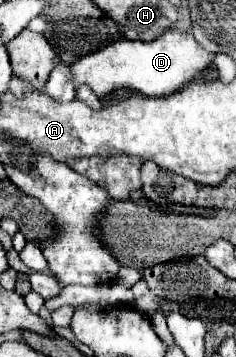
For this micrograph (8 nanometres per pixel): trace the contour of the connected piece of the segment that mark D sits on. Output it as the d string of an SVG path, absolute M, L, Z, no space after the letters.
M166 30L166 34L150 42L140 42L140 40L112 42L110 46L104 46L98 52L78 58L70 66L70 70L72 70L74 88L86 84L92 88L92 92L98 98L108 98L114 90L120 90L120 88L128 88L144 96L168 96L176 92L182 84L190 82L196 74L200 74L210 64L212 56L214 54L206 52L194 40L192 34Z

